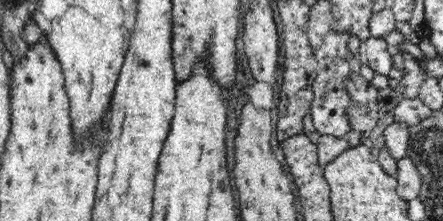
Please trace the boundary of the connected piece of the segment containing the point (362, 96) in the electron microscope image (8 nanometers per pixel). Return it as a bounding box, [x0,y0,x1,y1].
[345,73,378,133]

